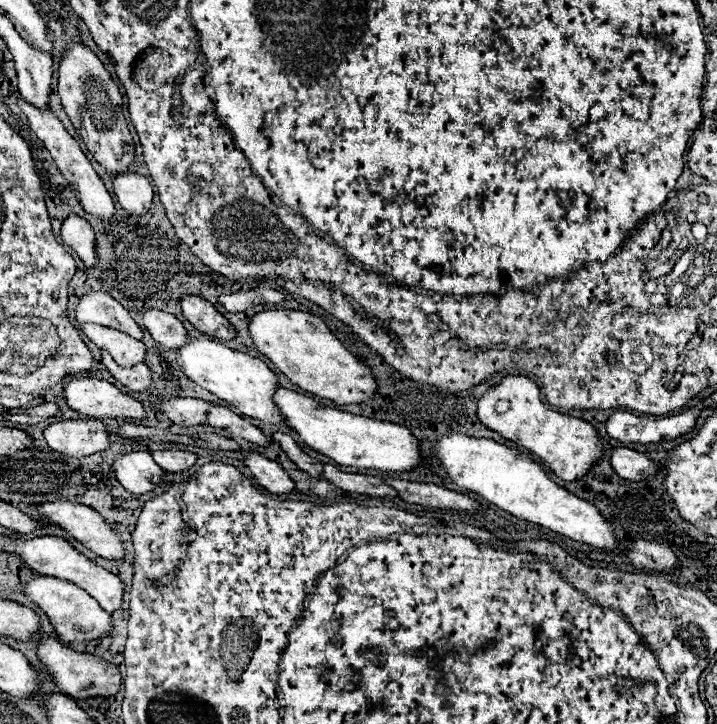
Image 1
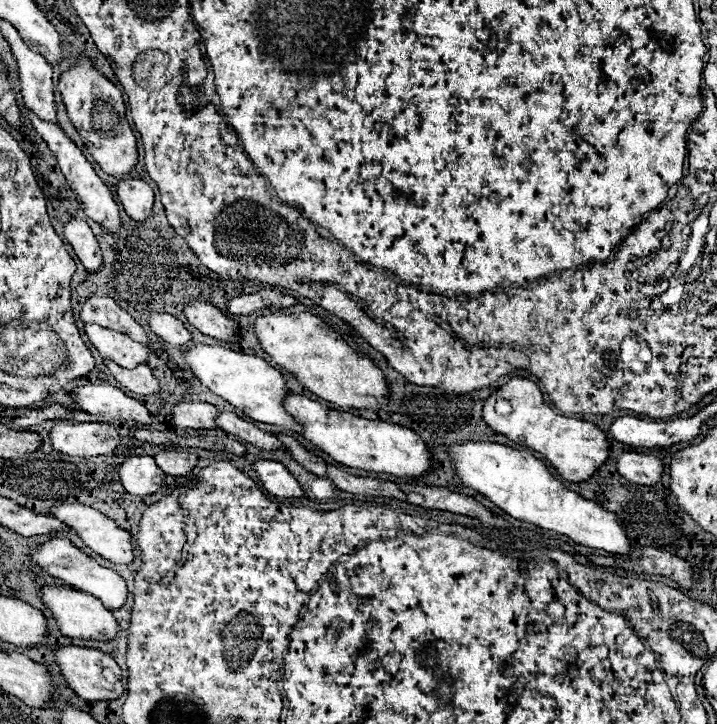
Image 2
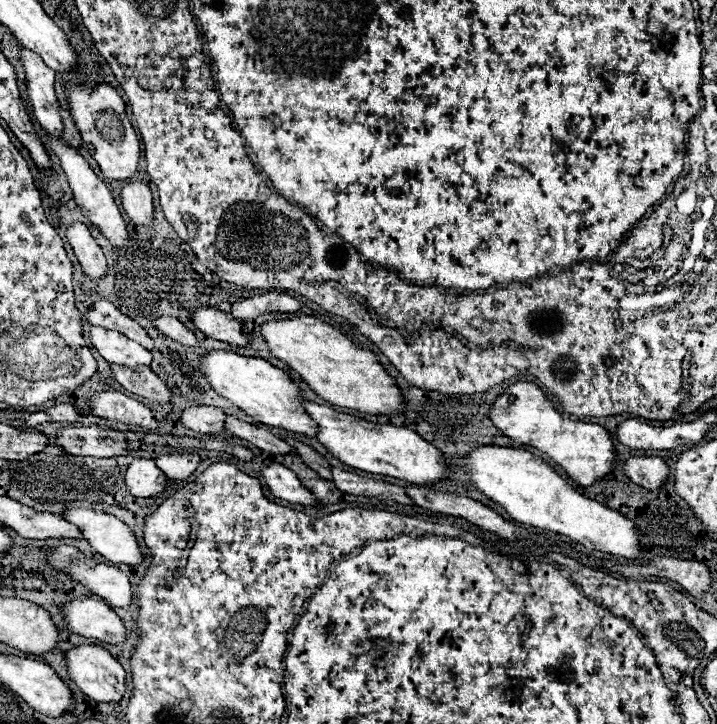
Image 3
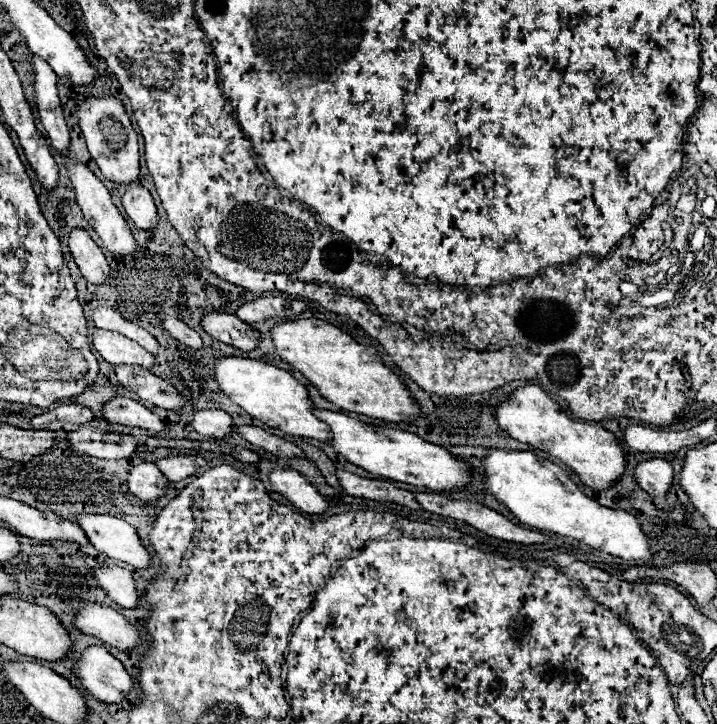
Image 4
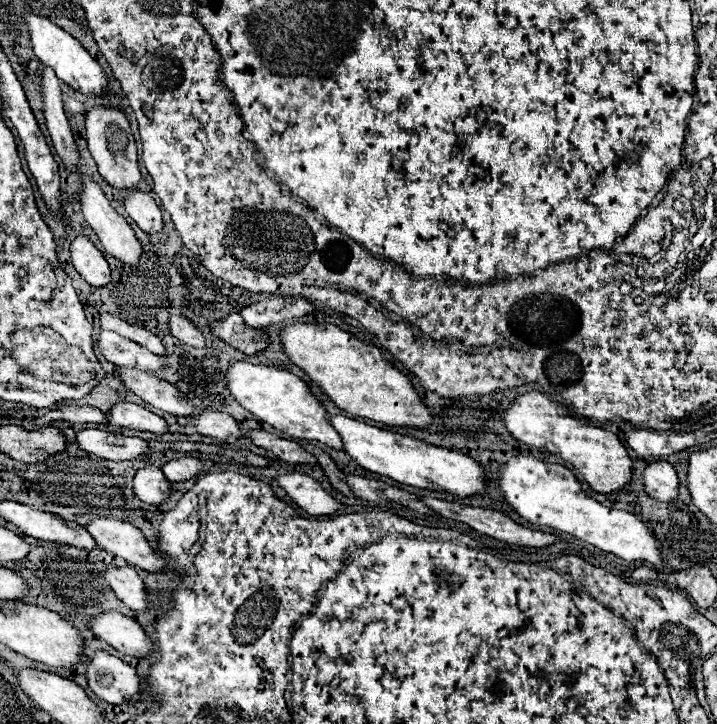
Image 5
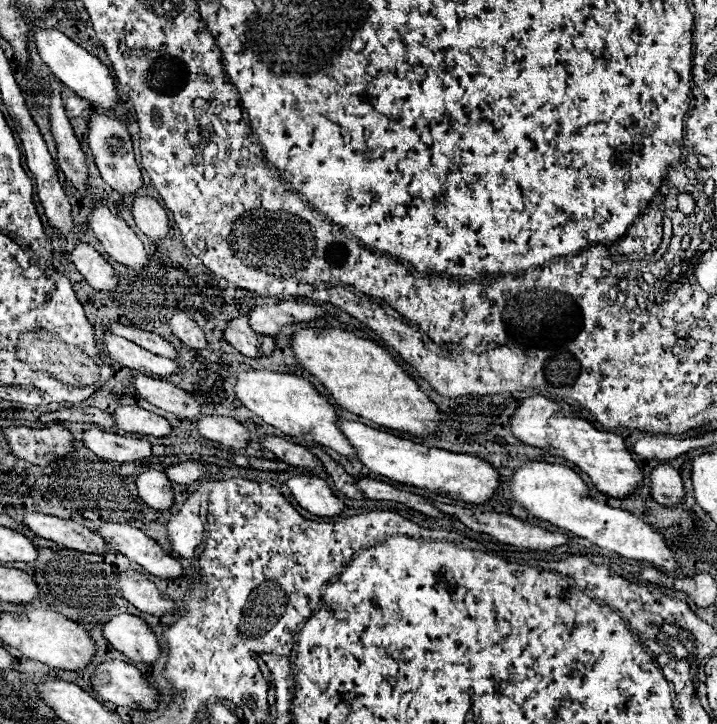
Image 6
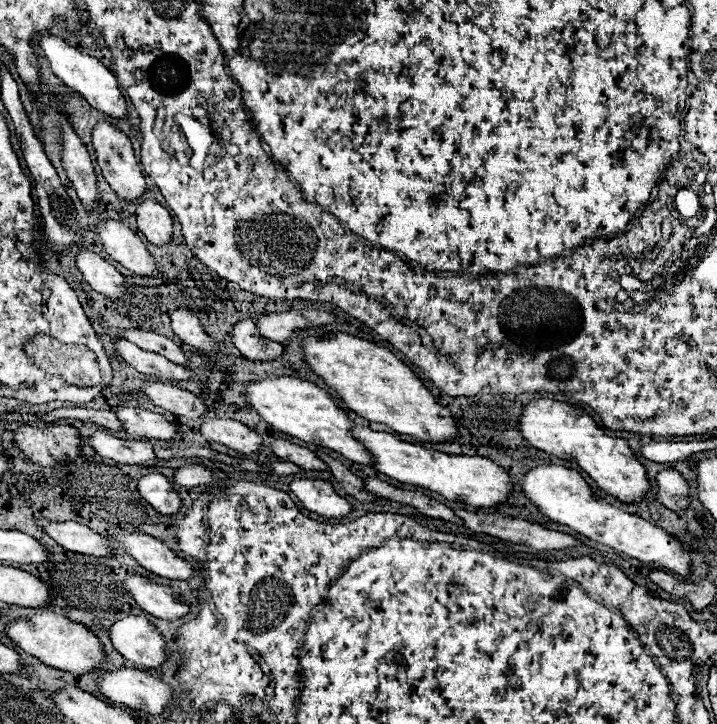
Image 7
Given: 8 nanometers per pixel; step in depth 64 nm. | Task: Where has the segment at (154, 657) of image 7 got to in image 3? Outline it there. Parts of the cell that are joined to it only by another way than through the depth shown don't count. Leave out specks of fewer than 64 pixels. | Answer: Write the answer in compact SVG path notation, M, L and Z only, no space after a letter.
M92 596L72 598L60 604L66 628L84 638L96 638L108 644L124 642L124 624L116 612L102 600Z

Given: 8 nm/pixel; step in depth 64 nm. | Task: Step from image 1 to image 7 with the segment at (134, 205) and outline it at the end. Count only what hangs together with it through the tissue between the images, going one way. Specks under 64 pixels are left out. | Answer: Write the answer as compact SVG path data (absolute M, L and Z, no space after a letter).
M144 200L136 206L136 222L138 230L156 246L166 244L172 236L170 212L154 200Z

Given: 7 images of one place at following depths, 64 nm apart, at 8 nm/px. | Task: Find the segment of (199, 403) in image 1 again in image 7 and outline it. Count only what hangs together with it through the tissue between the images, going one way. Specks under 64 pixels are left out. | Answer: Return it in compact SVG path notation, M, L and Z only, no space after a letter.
M206 418L200 426L200 432L204 438L208 438L212 442L220 442L240 454L256 452L262 446L262 438L238 420Z

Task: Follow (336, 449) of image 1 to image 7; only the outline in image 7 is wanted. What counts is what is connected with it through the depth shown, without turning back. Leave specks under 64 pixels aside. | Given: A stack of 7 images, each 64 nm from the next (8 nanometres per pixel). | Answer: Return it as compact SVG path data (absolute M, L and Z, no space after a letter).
M354 424L350 432L370 452L372 468L402 484L428 488L432 492L442 494L446 500L464 502L476 508L492 508L492 506L504 504L508 494L512 492L512 480L508 478L508 474L488 458L454 456L454 454L444 454L438 450L428 450L424 446L398 440L388 432L376 432L366 426L358 426L358 424Z

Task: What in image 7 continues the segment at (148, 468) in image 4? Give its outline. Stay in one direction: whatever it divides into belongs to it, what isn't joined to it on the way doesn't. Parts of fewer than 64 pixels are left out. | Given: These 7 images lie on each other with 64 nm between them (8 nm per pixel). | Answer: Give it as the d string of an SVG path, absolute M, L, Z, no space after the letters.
M146 474L138 480L140 496L156 508L160 514L176 514L180 508L180 496L174 492L170 480L164 474Z

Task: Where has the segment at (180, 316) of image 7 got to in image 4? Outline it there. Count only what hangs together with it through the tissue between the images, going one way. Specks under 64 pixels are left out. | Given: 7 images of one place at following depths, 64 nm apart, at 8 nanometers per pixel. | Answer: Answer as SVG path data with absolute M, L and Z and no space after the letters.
M166 318L166 320L162 320L162 328L172 338L176 338L178 342L182 342L182 344L186 344L190 348L202 348L202 338L198 336L198 332L188 328L182 320L178 320L178 318Z

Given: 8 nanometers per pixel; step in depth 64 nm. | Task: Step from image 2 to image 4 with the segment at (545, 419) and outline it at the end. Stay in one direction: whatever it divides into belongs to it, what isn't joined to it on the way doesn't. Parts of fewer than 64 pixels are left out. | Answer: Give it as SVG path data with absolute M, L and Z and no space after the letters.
M530 384L514 390L508 400L500 402L496 420L498 420L498 426L506 430L514 440L522 444L530 444L562 460L574 474L580 476L582 484L588 488L594 488L594 490L610 488L612 482L616 482L624 474L626 458L614 434L608 432L606 428L600 428L588 422L570 420L560 410L560 406L538 386Z

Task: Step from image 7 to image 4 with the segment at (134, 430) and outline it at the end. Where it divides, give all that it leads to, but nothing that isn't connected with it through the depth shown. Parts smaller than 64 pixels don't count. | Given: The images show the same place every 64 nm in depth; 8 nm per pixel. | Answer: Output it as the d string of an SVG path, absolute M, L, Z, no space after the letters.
M124 396L110 398L102 406L102 418L108 422L146 428L146 430L154 430L154 432L160 432L164 428L164 422L156 414L152 414L146 406L142 406L140 402L136 402L132 398L124 398Z

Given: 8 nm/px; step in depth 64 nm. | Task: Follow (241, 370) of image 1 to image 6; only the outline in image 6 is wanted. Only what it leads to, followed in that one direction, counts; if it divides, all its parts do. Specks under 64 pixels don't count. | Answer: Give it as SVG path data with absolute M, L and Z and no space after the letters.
M244 370L236 378L234 392L238 400L256 416L260 416L266 424L282 430L284 434L296 436L304 442L316 442L336 450L342 456L354 456L354 448L350 448L348 438L338 430L338 416L334 408L322 398L314 386L294 374L280 374L272 370Z

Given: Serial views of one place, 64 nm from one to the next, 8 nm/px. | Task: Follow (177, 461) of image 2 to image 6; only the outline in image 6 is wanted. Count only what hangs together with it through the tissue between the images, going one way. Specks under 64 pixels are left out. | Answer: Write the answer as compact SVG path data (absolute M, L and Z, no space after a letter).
M180 462L166 468L166 476L170 482L176 484L192 484L202 478L210 478L206 474L206 466L202 462Z

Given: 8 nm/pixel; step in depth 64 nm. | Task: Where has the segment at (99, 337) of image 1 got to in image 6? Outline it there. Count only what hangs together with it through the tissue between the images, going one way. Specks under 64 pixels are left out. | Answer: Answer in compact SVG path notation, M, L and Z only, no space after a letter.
M104 332L102 348L108 352L108 356L114 362L120 362L122 366L134 368L134 370L148 374L148 376L168 376L168 374L178 372L178 366L174 364L174 360L164 358L164 356L156 356L156 354L136 346L134 342L120 338L112 332Z

